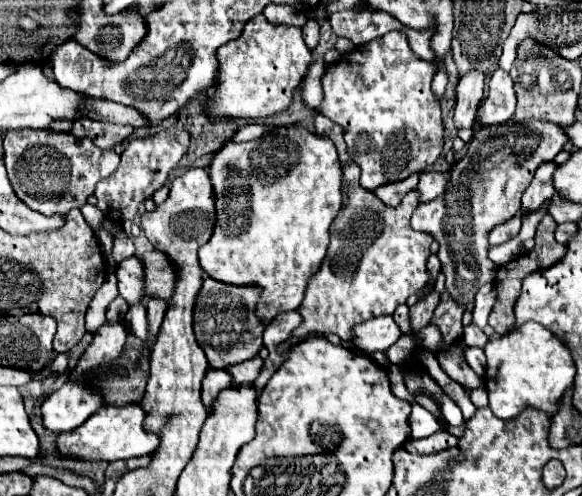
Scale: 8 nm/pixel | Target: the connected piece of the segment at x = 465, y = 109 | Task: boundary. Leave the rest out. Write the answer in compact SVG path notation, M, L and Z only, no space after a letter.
M472 70L464 78L460 78L456 88L456 106L454 106L456 130L474 128L476 112L484 96L482 92L484 92L484 74L480 70Z

